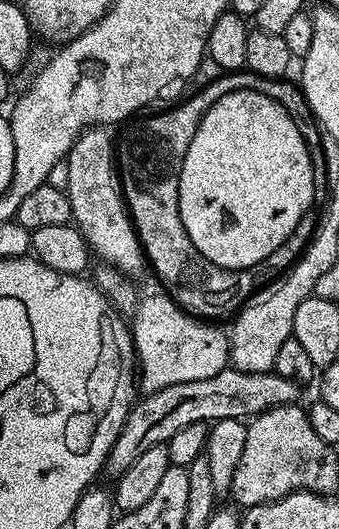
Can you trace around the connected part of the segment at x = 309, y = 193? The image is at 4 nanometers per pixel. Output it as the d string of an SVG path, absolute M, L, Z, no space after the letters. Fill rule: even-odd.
M233 90L212 108L200 120L200 128L196 128L196 136L192 136L192 144L188 144L188 152L184 156L182 171L178 173L178 191L180 192L180 220L192 240L192 244L204 256L208 262L216 264L225 270L249 270L251 266L260 264L262 260L275 252L292 234L300 223L300 218L305 214L311 213L313 202L313 176L312 164L309 160L309 150L304 144L304 136L300 136L300 128L288 116L288 112L276 100L264 96L258 90Z

